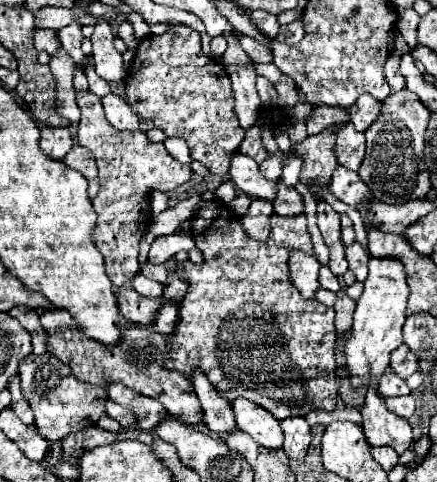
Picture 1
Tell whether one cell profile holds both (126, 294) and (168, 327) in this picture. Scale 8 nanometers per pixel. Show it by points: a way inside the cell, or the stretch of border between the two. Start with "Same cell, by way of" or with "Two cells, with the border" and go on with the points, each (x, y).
Two cells, with the border (151, 326), (154, 325), (154, 323), (156, 322), (156, 317), (158, 316), (158, 309), (160, 309), (163, 303), (172, 302), (176, 307), (179, 306)

